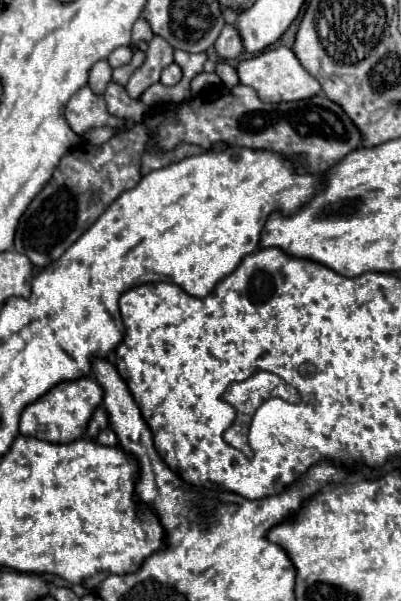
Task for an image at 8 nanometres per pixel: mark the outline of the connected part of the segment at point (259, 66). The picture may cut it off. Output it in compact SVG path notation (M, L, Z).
M277 47L271 51L263 51L263 53L255 55L253 59L241 61L237 67L237 73L239 73L239 81L243 85L253 87L263 103L301 101L301 99L311 99L313 95L321 93L321 85L317 83L317 79L313 79L313 75L309 75L301 67L299 59L295 57L295 53L289 47Z

